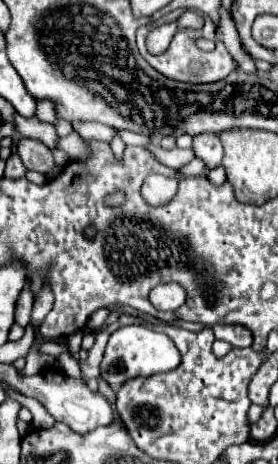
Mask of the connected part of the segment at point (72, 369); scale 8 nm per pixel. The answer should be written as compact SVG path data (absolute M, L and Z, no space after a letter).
M64 352L63 354L59 355L57 357L57 361L62 366L67 376L75 379L81 379L78 361L73 358L68 352Z

